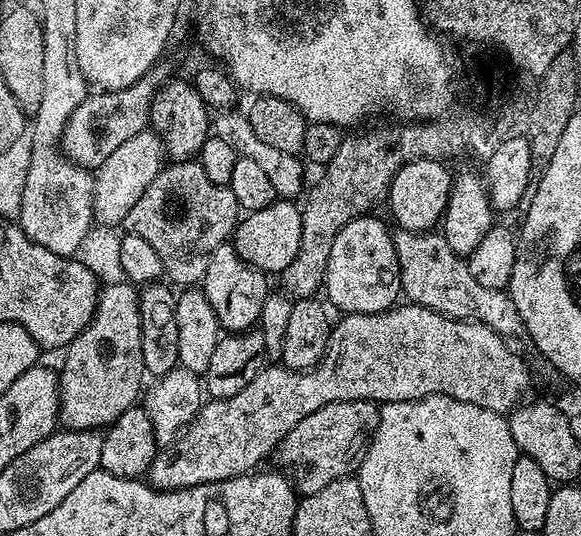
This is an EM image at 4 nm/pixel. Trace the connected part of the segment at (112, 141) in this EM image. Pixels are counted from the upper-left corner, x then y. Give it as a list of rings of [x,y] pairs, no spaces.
[[[148,82],[130,86],[127,90],[92,90],[80,107],[74,110],[71,121],[65,126],[62,148],[73,162],[83,166],[100,166],[105,157],[117,152],[118,146],[134,138],[136,132],[145,131],[144,116],[154,108],[154,92]]]

